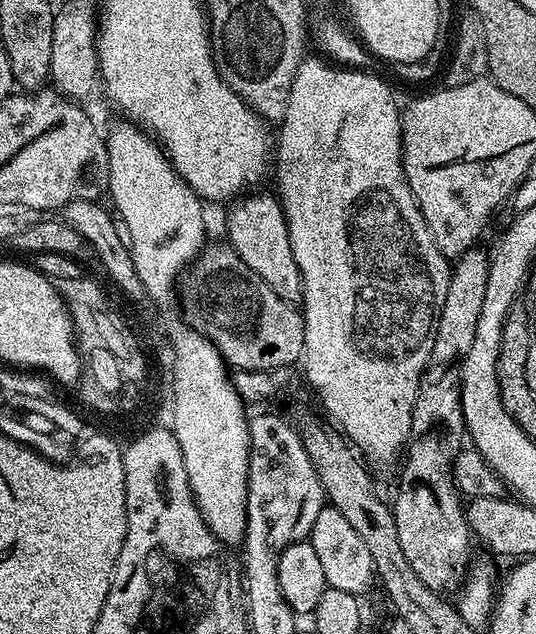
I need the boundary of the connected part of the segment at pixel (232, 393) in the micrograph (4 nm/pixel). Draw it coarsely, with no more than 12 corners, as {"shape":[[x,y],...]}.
{"shape":[[176,325],[172,434],[202,519],[239,546],[249,414],[203,332]]}

